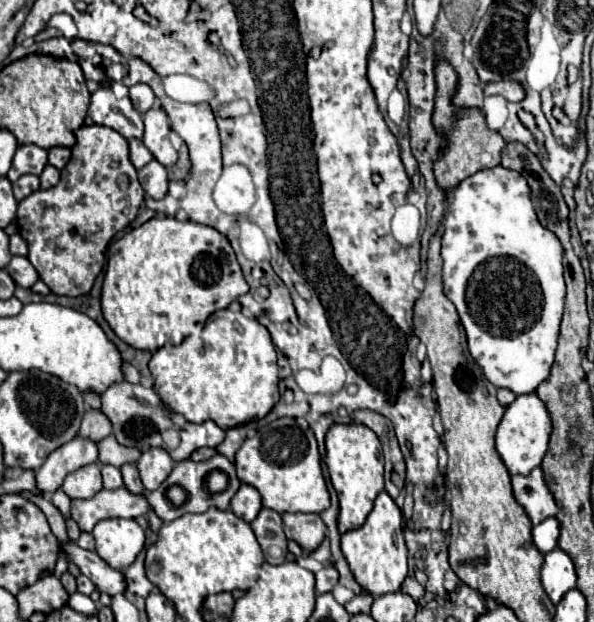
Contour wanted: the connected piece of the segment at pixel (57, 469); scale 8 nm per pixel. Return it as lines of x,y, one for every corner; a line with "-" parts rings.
75,437
73,441
55,449
47,457
47,461
41,465
41,469
37,469
35,473
37,489
47,495
55,493
57,489
61,489
63,479
71,471
77,471
79,467
85,467
87,463
99,463
99,449
93,441

